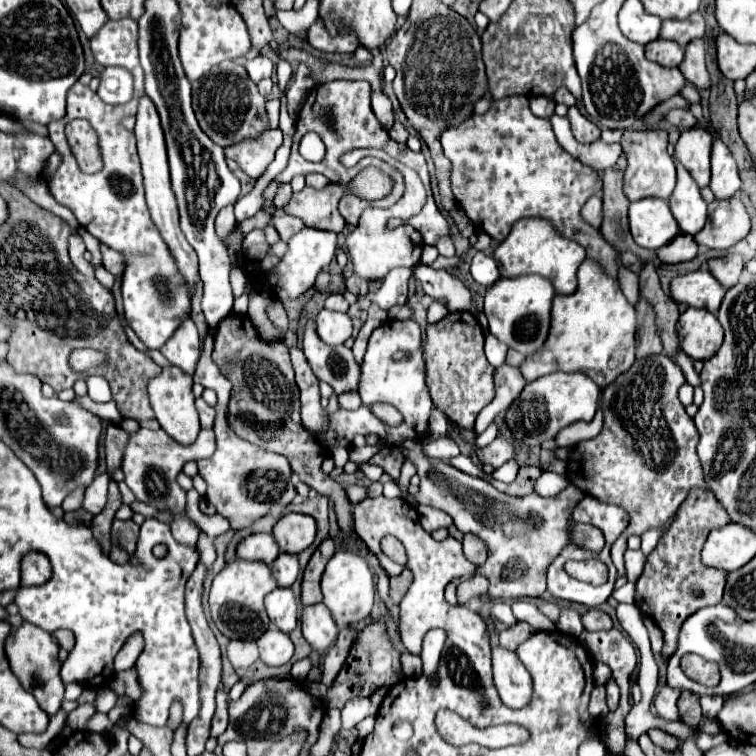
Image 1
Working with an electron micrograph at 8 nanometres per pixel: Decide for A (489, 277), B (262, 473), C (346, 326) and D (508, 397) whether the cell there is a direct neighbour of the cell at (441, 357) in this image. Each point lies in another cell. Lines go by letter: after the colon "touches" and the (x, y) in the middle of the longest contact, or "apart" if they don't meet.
A: apart
B: apart
C: apart
D: touches (490, 401)

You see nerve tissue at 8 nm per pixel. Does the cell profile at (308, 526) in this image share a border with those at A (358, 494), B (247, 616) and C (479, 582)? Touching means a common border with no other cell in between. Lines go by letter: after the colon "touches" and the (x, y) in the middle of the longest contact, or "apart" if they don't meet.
A: apart
B: apart
C: apart

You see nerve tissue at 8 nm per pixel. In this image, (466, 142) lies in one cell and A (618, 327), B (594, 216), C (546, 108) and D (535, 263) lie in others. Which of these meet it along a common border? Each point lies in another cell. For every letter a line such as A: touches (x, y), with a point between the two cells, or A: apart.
A: touches (603, 266)
B: touches (582, 213)
C: touches (532, 111)
D: touches (553, 225)

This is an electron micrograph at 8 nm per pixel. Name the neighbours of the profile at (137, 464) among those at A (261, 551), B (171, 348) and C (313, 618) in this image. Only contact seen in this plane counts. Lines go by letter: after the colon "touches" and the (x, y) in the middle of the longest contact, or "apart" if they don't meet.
A: apart
B: apart
C: apart

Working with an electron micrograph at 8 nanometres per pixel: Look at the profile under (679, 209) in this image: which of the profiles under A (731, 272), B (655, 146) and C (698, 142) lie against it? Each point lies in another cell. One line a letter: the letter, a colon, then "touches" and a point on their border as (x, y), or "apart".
A: apart
B: touches (676, 178)
C: touches (688, 172)

